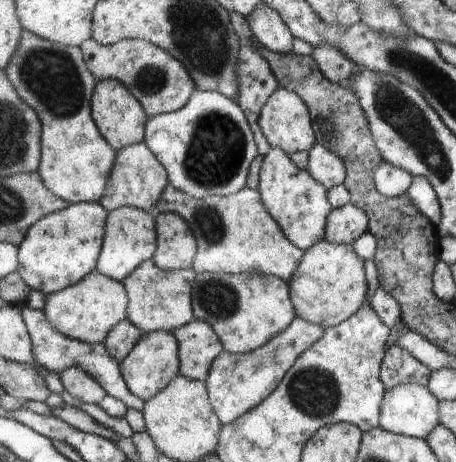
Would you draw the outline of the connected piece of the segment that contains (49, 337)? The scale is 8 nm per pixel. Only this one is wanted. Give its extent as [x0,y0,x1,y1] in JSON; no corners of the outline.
[23,308,146,412]

